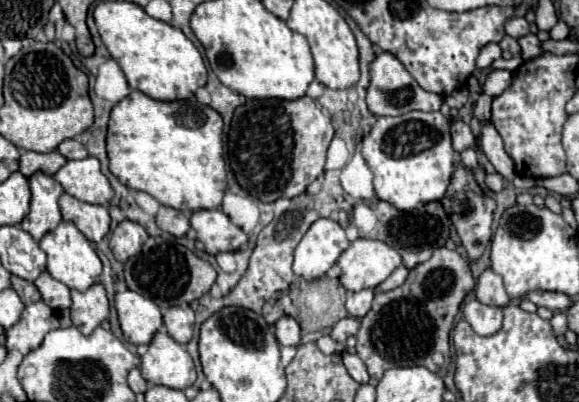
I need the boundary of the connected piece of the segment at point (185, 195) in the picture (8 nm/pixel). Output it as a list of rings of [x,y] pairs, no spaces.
[[[134,90],[112,108],[106,150],[110,158],[110,172],[128,188],[154,196],[162,206],[196,212],[196,210],[214,210],[220,208],[222,204],[226,192],[222,118],[214,108],[200,104],[196,98],[178,102],[160,102]]]

